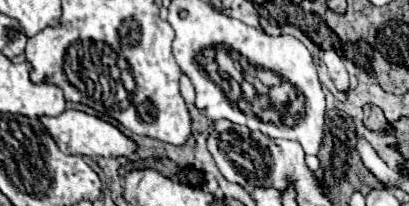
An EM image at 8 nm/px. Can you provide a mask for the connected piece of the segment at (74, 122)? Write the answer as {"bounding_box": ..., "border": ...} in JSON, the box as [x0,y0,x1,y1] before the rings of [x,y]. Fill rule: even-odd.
{"bounding_box":[41,111,137,157],"border":[[[63,111],[57,117],[41,117],[41,123],[51,133],[59,149],[67,155],[87,155],[87,157],[129,157],[137,151],[135,141],[123,135],[115,125],[81,111]]]}

